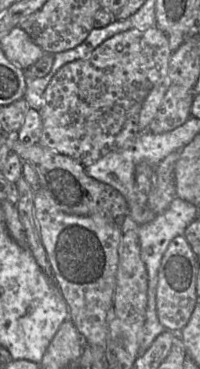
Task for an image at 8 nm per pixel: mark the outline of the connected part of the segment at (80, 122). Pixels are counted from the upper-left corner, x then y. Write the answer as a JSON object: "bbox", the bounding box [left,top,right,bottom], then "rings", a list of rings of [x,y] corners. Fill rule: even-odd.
{"bbox":[38,27,172,167],"rings":[[[151,27],[145,30],[133,28],[119,34],[112,36],[105,40],[98,46],[92,54],[82,60],[76,60],[65,64],[52,78],[45,90],[45,104],[43,108],[38,111],[42,120],[42,132],[38,142],[41,146],[53,150],[57,153],[71,157],[79,162],[84,167],[95,163],[110,152],[119,150],[132,144],[138,136],[142,133],[139,129],[139,115],[145,98],[149,92],[157,85],[167,82],[167,75],[169,70],[169,62],[172,51],[169,48],[169,41],[166,33],[158,27]]]}

